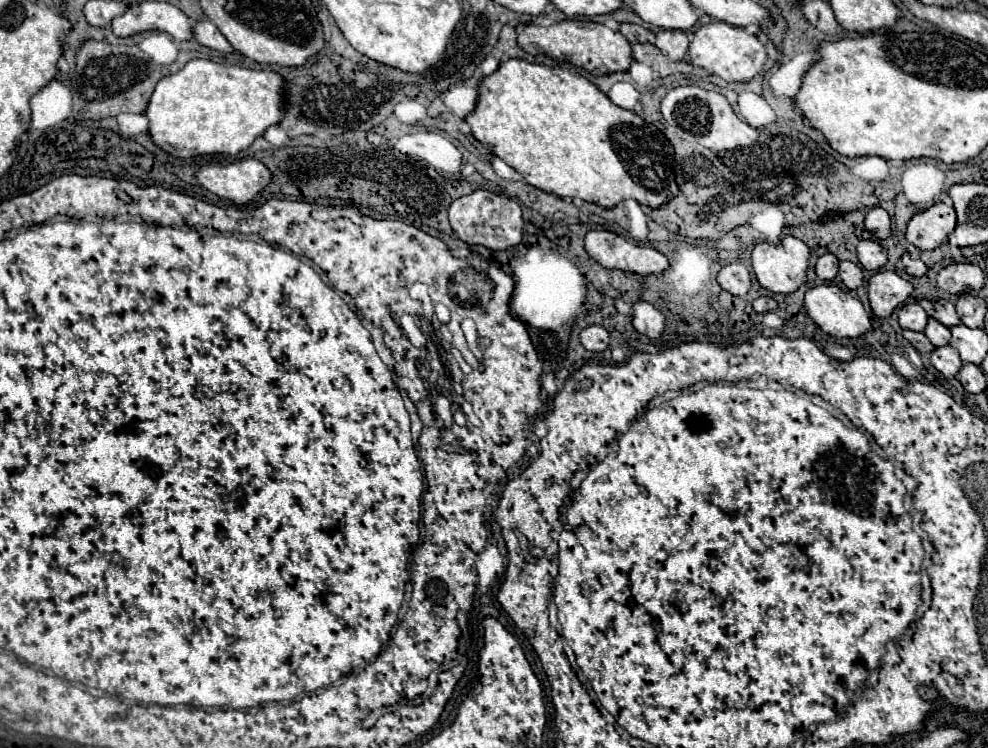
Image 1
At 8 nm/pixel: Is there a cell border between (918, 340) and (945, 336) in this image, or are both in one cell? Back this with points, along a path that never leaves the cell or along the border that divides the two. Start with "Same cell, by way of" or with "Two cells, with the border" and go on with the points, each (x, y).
Two cells, with the border (923, 332), (935, 347)

